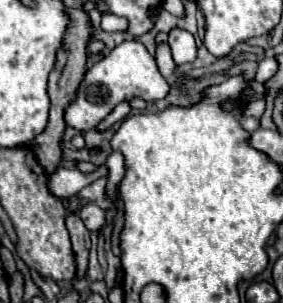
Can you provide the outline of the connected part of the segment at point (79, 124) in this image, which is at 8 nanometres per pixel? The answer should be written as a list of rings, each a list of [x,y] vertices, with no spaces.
[[[135,40],[123,42],[85,72],[75,100],[65,108],[65,122],[67,126],[83,132],[95,128],[119,102],[129,102],[131,98],[156,101],[165,98],[167,92],[169,84],[161,76],[157,62],[147,48]]]

